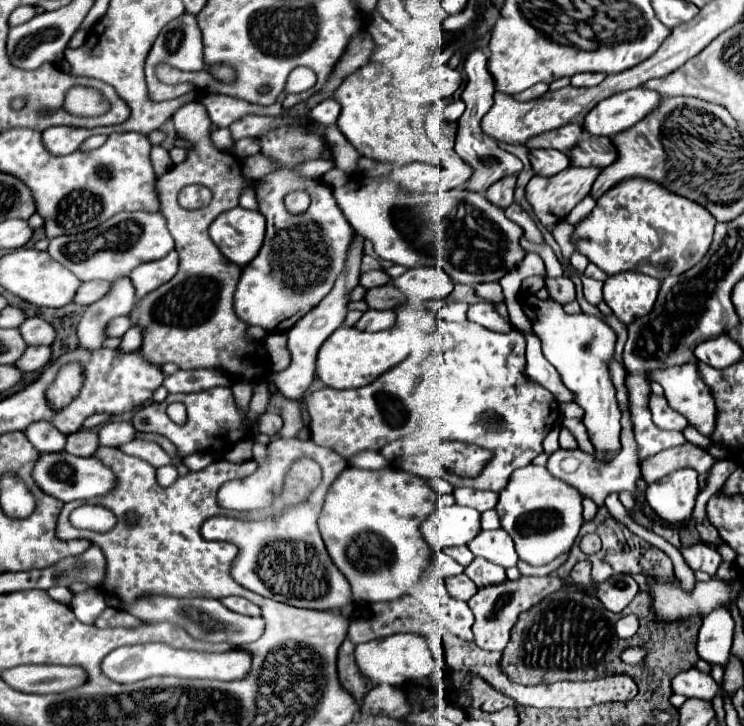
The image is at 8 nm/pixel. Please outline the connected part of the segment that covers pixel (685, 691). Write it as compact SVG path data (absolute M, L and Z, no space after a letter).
M695 667L675 675L671 685L673 685L673 693L681 693L685 697L701 697L701 699L709 699L709 701L717 693L721 693L721 687L713 681L713 677L697 671Z

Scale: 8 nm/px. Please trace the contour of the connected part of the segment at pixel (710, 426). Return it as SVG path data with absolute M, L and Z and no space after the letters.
M695 363L659 369L653 371L651 377L665 389L665 399L671 409L695 425L699 433L711 435L715 429L717 409L709 387L697 375Z

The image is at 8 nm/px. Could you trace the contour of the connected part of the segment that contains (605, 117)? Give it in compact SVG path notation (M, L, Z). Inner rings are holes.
M645 87L621 91L593 107L593 111L585 117L585 131L589 135L613 137L655 111L661 105L661 99L661 93Z

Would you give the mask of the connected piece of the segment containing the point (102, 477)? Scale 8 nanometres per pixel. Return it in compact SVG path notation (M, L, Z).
M65 451L63 453L41 455L41 459L37 461L37 465L33 469L33 479L37 481L37 485L47 495L53 495L63 503L87 501L87 499L93 499L93 497L99 497L99 495L107 495L117 485L117 479L113 477L113 471L109 467L105 467L99 459L95 459L95 457L75 457L75 455L69 455Z

